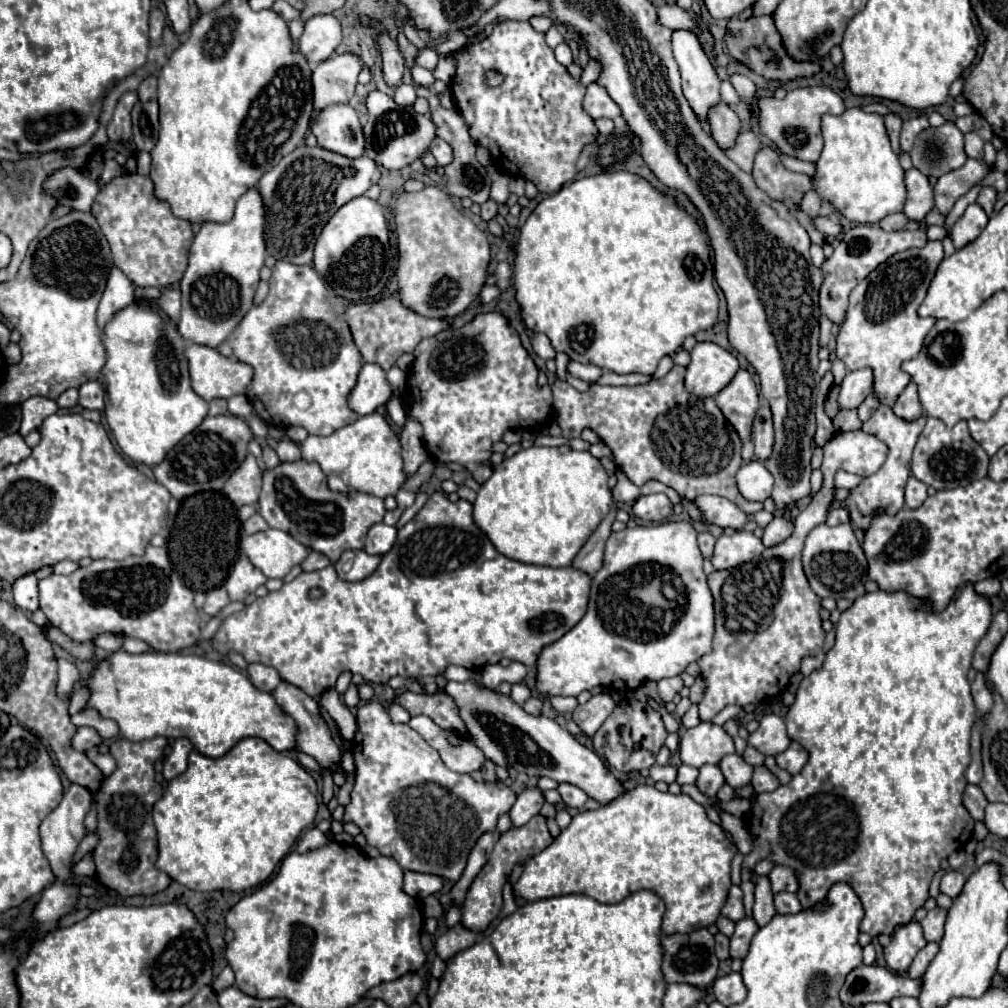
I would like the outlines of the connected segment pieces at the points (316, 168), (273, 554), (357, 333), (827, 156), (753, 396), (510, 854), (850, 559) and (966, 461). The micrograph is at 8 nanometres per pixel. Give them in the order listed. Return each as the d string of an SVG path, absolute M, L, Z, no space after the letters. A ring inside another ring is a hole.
M299 145L265 173L257 185L265 203L267 253L277 261L309 265L313 261L315 241L333 213L347 201L365 195L379 179L379 165L369 157L349 159L323 147Z
M267 529L241 541L243 553L267 577L283 579L291 567L301 565L309 555L307 547L279 529Z
M395 297L389 299L381 299L373 305L351 305L345 311L345 321L351 327L353 339L363 355L365 363L379 363L385 371L391 369L391 365L403 355L403 353L413 353L413 349L417 347L417 343L425 337L433 337L439 331L447 329L447 323L441 319L429 319L423 317L407 307L403 307L403 303Z
M859 107L847 109L843 115L823 115L823 139L825 149L817 161L817 173L813 177L815 191L823 199L827 199L835 209L843 213L845 219L853 223L879 223L883 217L891 213L903 211L903 205L907 201L907 189L901 169L899 155L891 149L891 141L883 123L883 117L879 113L865 113Z
M739 369L735 379L723 391L717 393L715 403L745 443L751 437L753 417L759 407L759 391L751 375L745 369Z
M535 815L529 823L525 823L521 827L511 827L509 831L501 833L499 841L495 843L495 849L491 853L489 863L481 869L481 873L475 877L473 885L469 887L469 893L467 893L463 911L461 911L461 923L471 931L483 933L489 927L489 923L499 915L499 911L503 907L503 895L501 893L503 893L503 885L505 885L507 877L511 875L513 867L517 863L523 863L523 861L531 859L533 855L541 853L551 843L553 843L553 837L547 831L547 823L545 823L543 815Z
M825 523L817 525L803 549L803 567L811 589L819 597L833 597L833 599L857 599L865 595L865 581L867 581L867 559L865 553L855 537L851 523L829 527Z
M929 417L927 425L915 445L911 473L925 485L935 487L939 491L939 489L955 489L955 487L967 485L975 479L983 479L987 475L987 465L989 465L989 457L981 449L981 445L977 441L973 441L973 437L969 435L965 421L961 421L953 429L949 429L941 419ZM957 449L959 449L959 455L957 455Z

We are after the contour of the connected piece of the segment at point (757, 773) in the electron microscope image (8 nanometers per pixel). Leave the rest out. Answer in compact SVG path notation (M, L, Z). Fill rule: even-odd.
M755 767L753 771L753 779L751 779L751 785L755 789L755 793L763 793L763 791L775 791L779 787L779 779L765 767Z

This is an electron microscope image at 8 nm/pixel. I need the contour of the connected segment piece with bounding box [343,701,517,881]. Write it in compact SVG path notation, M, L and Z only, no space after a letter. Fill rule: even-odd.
M365 701L357 709L357 733L351 741L351 753L355 757L355 787L351 793L351 803L345 807L345 819L361 827L367 843L383 853L383 857L395 859L403 869L431 873L443 879L457 881L465 869L467 855L471 853L477 839L497 829L499 815L507 813L515 803L515 793L503 783L475 781L471 775L455 773L445 767L439 753L407 723L393 723L387 707L381 701Z

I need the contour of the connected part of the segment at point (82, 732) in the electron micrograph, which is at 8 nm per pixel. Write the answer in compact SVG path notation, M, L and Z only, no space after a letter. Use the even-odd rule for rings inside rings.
M79 727L75 733L75 739L73 739L73 747L77 751L89 751L101 743L103 743L103 737L91 727Z

